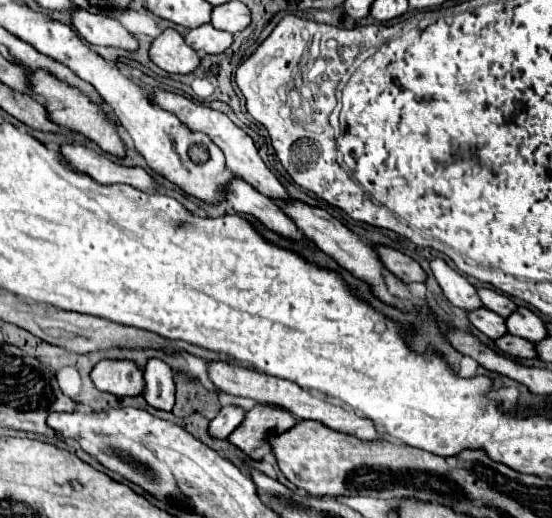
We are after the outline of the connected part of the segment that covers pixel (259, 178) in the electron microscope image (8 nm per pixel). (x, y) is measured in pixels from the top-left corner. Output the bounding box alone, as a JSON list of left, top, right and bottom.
[152,87,290,199]

